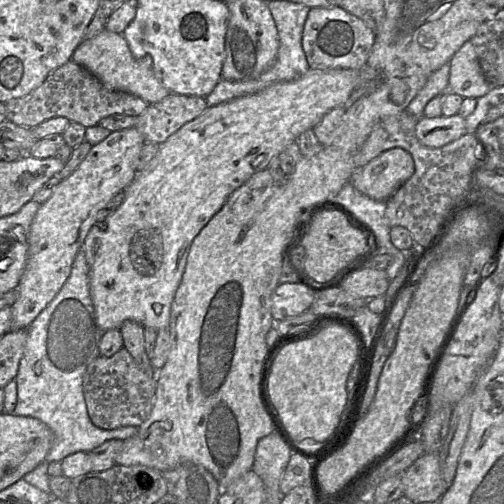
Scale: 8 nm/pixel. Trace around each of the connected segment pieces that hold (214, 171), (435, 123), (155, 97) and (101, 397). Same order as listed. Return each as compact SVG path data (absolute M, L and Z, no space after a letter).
M364 66L361 69L309 69L305 75L297 80L278 82L257 93L239 97L216 106L207 107L201 115L183 125L178 131L161 143L156 155L149 164L144 169L137 171L133 181L124 190L125 199L123 203L104 221L94 224L85 238L84 251L89 266L90 292L98 326L103 331L110 329L120 330L124 321L132 320L141 324L143 327L154 329L167 328L170 322L172 302L181 283L194 238L222 208L234 190L246 182L253 174L266 169L273 157L279 154L289 143L296 141L302 132L313 129L330 110L337 107L345 107L347 109L348 100L354 88L360 82L371 79L380 79L380 77L376 70L368 66Z
M460 115L426 117L422 116L416 124L416 137L429 148L440 148L467 133L466 120Z
M104 29L93 38L84 39L73 52L71 60L93 74L107 88L137 96L148 104L159 102L171 94L155 77L152 57L134 58L122 34Z
M122 347L111 357L99 356L83 375L83 392L89 417L101 429L139 427L150 415L154 403L157 371L145 372Z

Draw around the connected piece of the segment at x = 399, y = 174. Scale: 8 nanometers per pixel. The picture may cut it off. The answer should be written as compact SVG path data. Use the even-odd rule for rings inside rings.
M400 147L381 153L366 165L355 168L349 183L377 201L387 201L414 173L412 155Z

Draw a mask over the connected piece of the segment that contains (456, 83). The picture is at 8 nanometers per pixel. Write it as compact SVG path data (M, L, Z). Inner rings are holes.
M471 41L465 42L449 63L448 92L453 92L463 98L478 99L492 88L496 88L486 80Z

